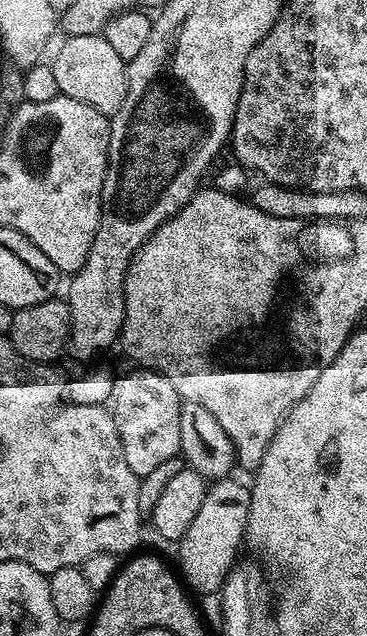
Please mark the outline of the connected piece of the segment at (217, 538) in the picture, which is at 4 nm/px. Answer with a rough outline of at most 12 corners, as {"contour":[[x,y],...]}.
{"contour":[[208,487],[177,542],[192,593],[218,593],[244,547],[251,489]]}

